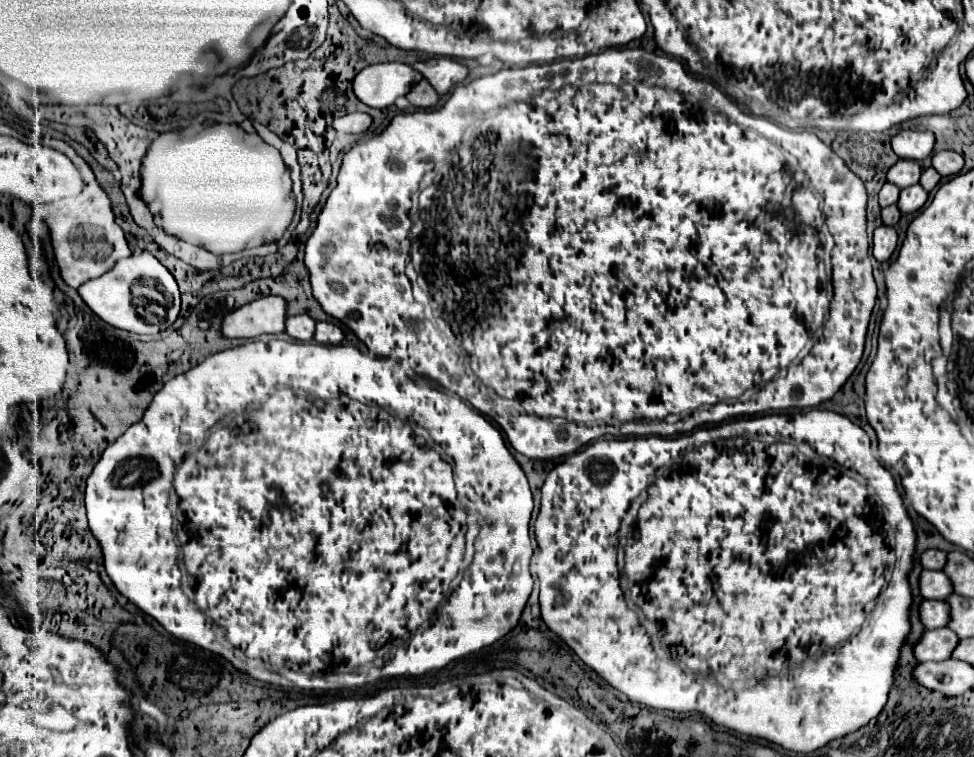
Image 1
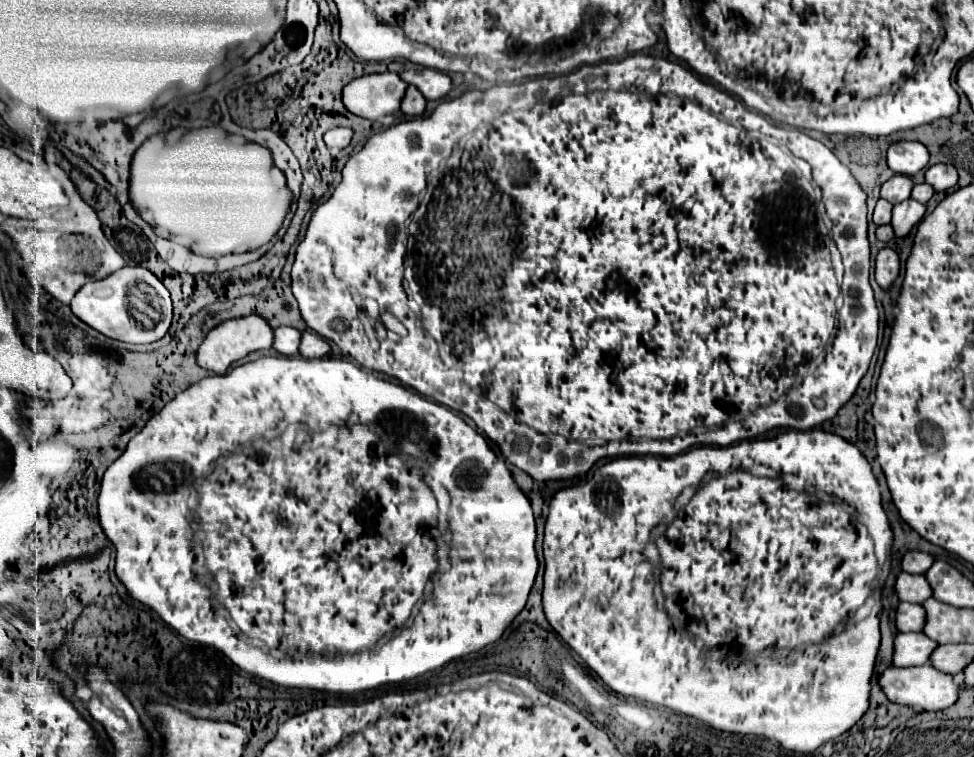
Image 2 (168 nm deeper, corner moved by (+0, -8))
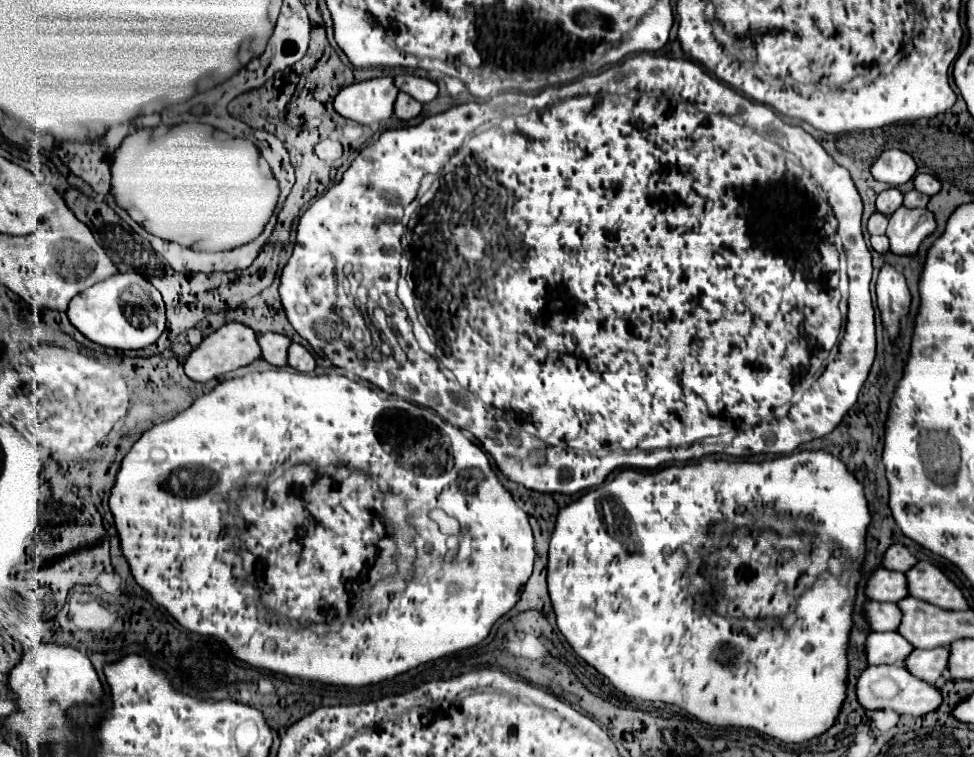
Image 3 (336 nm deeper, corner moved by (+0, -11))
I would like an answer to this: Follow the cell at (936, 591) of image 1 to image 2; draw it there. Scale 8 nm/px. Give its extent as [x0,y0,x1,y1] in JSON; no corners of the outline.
[894,572,932,604]

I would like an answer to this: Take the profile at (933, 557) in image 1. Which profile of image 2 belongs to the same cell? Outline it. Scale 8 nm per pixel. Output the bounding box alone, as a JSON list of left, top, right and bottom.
[902,550,934,574]

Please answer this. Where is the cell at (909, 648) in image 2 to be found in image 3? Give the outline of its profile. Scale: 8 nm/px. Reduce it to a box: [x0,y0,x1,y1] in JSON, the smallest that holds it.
[866,633,914,665]

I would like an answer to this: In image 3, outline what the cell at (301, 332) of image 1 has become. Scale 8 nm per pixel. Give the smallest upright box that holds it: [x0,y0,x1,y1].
[260,333,290,367]

